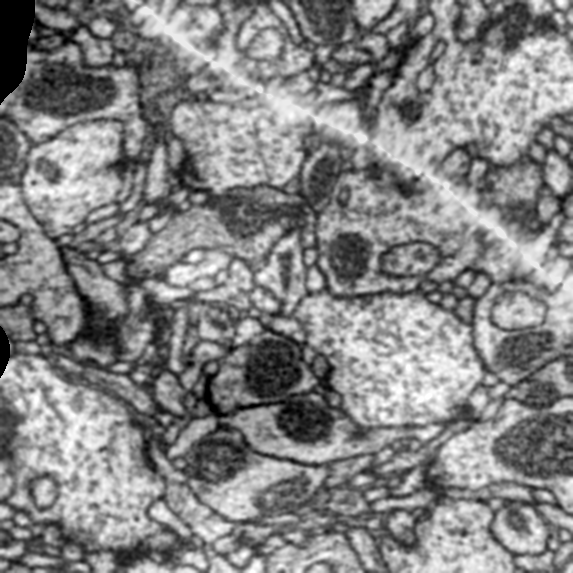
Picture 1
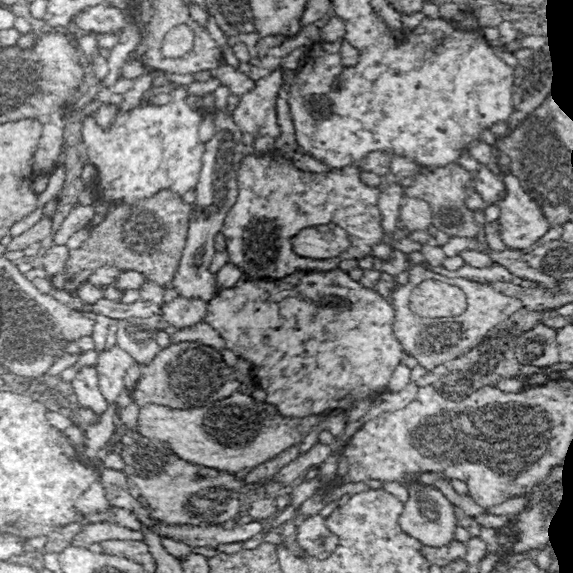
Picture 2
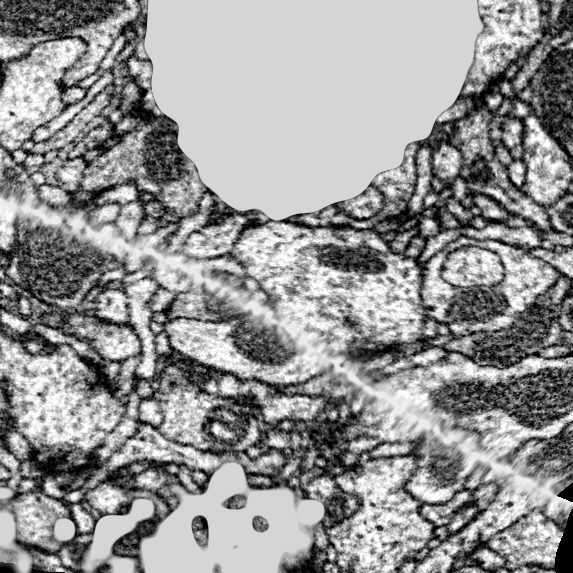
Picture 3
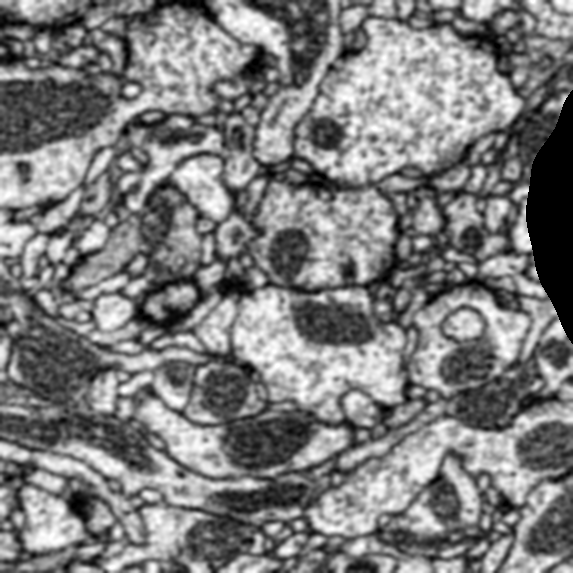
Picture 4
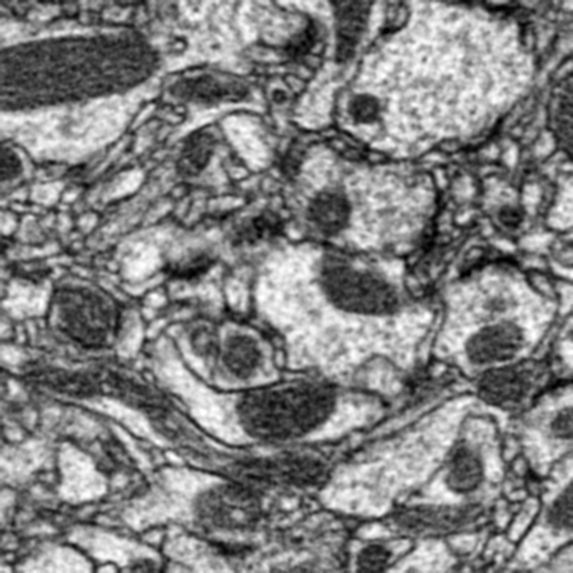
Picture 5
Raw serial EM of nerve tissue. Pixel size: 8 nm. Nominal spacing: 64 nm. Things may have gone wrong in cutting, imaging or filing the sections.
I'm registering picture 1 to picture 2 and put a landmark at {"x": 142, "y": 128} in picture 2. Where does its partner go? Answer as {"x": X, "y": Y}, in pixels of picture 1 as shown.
{"x": 240, "y": 124}

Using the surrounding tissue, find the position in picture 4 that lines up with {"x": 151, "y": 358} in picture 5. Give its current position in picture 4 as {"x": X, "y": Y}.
{"x": 126, "y": 399}

